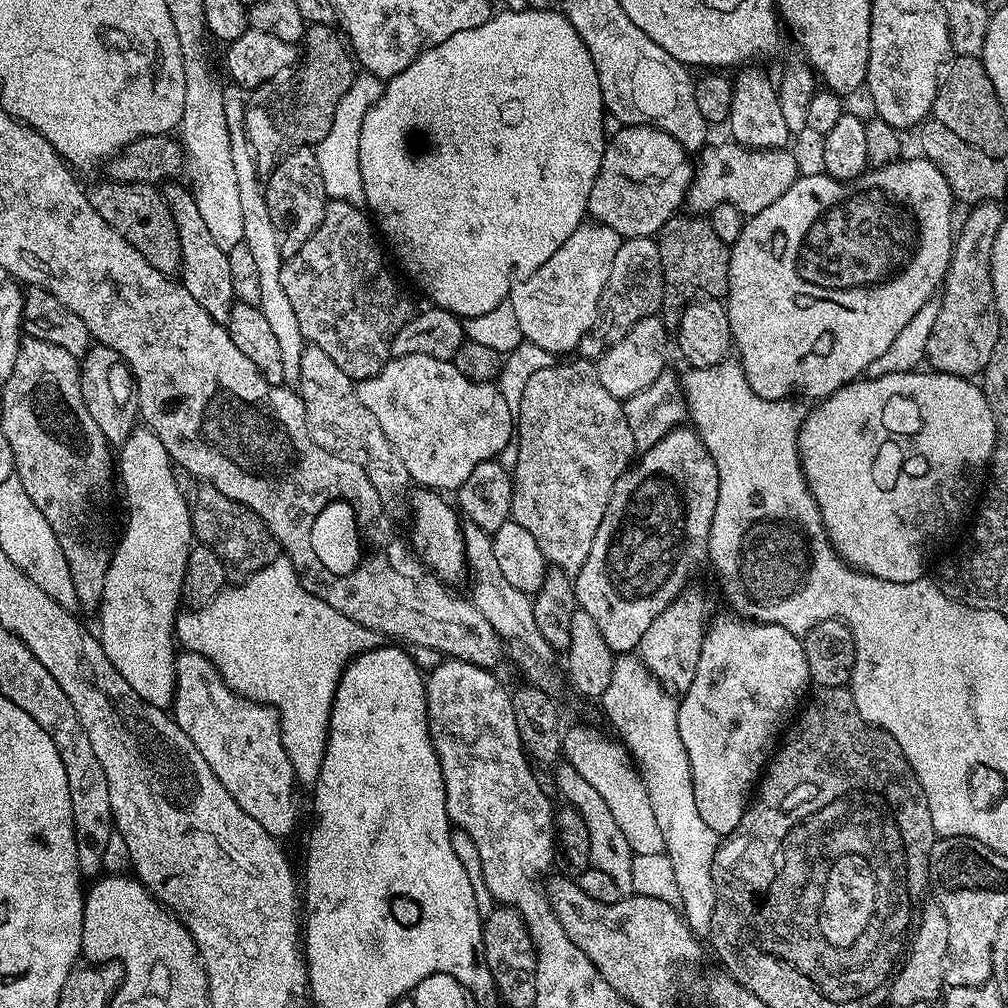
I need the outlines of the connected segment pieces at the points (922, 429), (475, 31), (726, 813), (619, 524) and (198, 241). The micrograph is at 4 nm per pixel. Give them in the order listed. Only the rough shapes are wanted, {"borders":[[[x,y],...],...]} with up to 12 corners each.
{"borders":[[[885,371],[800,424],[832,547],[925,579],[998,447],[983,387]],[[497,11],[362,122],[364,202],[461,318],[585,223],[606,143],[563,11]],[[777,624],[705,639],[676,710],[698,812],[742,822],[810,688]],[[691,426],[618,478],[574,576],[613,654],[689,587],[718,466]],[[180,182],[162,188],[180,247],[179,279],[227,325],[236,300],[228,253]]]}

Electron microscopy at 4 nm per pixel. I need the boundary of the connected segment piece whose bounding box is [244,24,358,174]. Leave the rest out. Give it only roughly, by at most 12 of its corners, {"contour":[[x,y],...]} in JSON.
{"contour":[[308,24],[300,73],[251,89],[257,172],[326,138],[358,75],[327,24]]}

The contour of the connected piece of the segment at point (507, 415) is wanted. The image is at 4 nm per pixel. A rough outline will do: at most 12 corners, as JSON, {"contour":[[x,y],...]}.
{"contour":[[390,358],[356,384],[411,483],[455,493],[514,440],[495,383]]}

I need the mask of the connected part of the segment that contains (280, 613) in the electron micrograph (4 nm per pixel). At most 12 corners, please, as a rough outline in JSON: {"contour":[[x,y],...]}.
{"contour":[[278,558],[181,611],[181,649],[279,712],[315,785],[345,666],[377,633]]}

